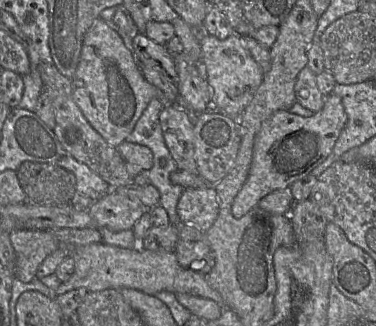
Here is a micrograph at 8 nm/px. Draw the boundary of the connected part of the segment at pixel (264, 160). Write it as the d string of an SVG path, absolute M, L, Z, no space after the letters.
M334 93L326 96L323 108L311 117L289 110L274 113L263 123L255 138L252 164L246 182L232 203L233 215L242 217L269 193L290 188L292 183L306 177L332 153L346 122L341 98Z

